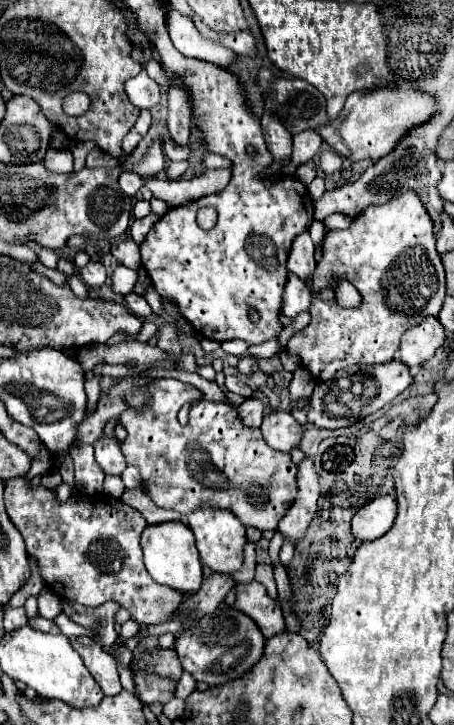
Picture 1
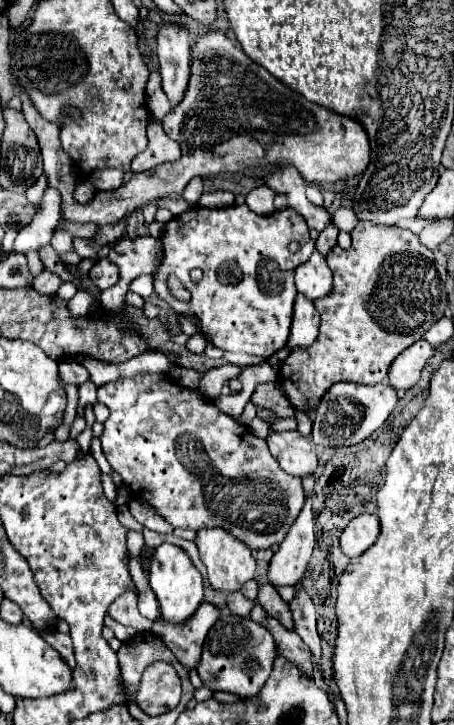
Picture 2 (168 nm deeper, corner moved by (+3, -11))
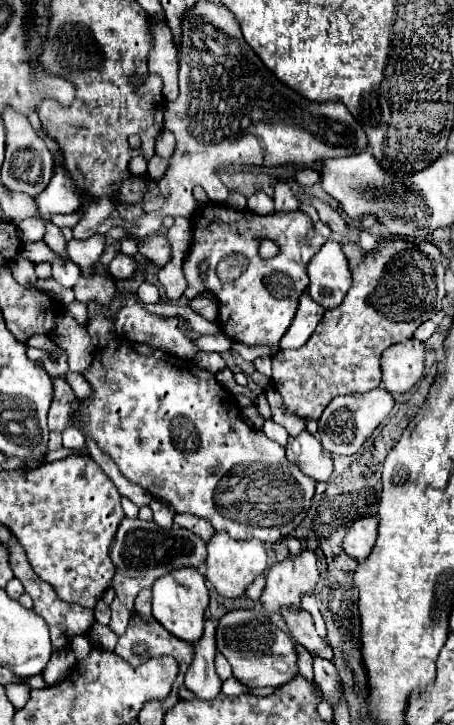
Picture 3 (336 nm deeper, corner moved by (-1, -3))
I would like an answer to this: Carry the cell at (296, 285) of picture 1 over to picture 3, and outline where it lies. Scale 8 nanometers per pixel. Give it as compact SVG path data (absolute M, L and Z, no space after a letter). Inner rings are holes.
M303 292L299 298L299 308L297 308L297 314L293 318L293 324L289 326L289 330L281 338L279 346L281 348L301 348L315 332L323 314L325 314L325 310L317 302L313 302L307 296L307 292Z

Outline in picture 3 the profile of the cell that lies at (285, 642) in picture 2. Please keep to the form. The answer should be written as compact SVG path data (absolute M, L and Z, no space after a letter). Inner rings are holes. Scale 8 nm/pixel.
M315 658L313 660L313 668L315 668L315 682L321 688L323 698L331 706L339 704L339 700L343 696L343 684L339 680L339 674L337 674L335 664L331 660L325 660L325 658Z

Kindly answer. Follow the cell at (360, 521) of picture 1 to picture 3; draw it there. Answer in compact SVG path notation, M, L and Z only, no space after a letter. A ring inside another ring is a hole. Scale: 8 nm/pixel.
M365 516L359 518L347 532L345 540L343 540L343 550L355 558L357 562L365 560L373 546L375 546L375 538L377 538L377 518L375 516Z

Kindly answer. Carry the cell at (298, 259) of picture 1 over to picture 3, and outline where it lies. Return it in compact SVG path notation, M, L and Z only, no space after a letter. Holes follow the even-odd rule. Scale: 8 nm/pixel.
M327 240L309 262L309 296L325 310L337 308L351 288L351 272L341 244Z

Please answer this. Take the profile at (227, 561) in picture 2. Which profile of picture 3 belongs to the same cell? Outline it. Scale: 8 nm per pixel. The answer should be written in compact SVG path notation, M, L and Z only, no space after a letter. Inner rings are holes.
M215 532L215 536L207 542L205 578L215 586L215 590L223 598L243 596L247 586L259 574L263 574L265 568L267 568L267 550L261 540L233 540L227 536L227 532Z

